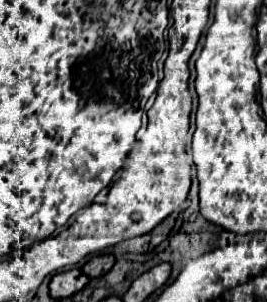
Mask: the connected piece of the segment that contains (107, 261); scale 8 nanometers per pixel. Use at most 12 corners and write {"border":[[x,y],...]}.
{"border":[[97,255],[83,265],[87,277],[107,273],[115,263],[113,255]]}

